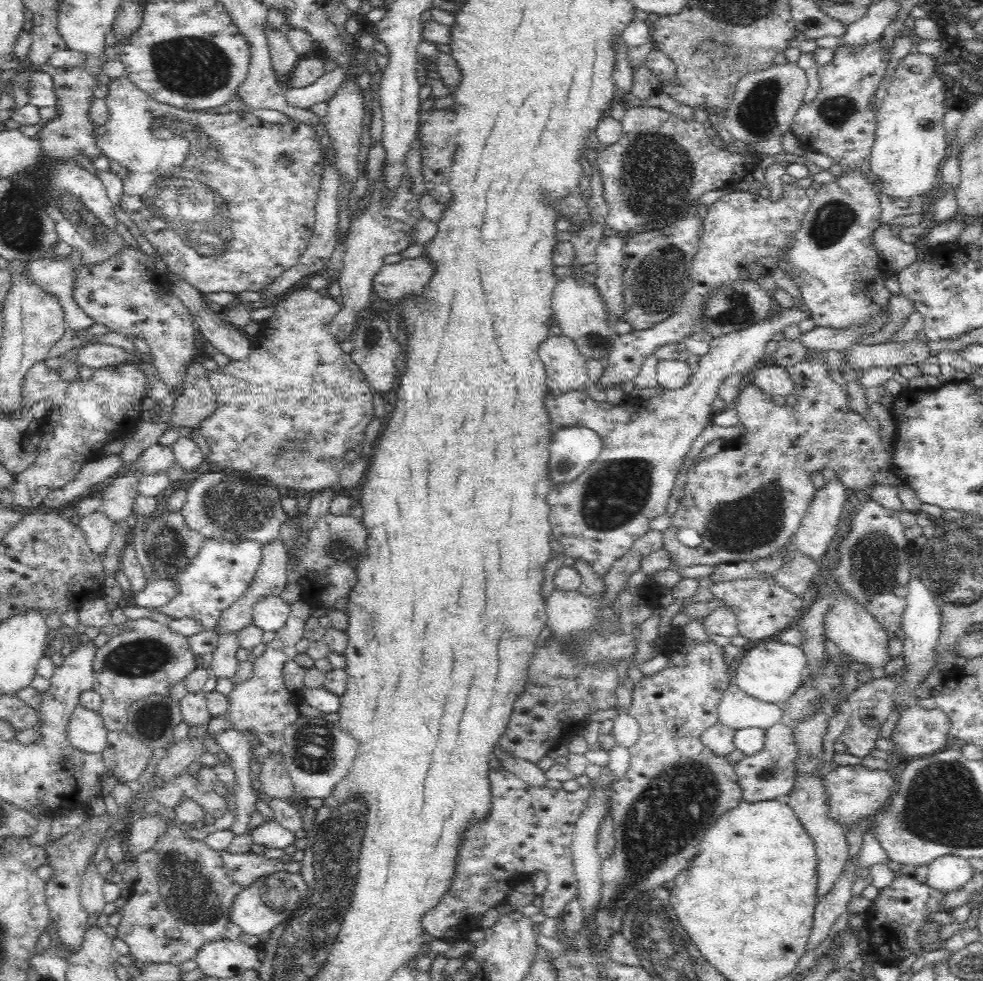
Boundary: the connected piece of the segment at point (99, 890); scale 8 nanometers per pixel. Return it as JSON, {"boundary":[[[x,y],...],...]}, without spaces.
{"boundary":[[[92,858],[81,880],[81,905],[88,914],[100,914],[104,910],[106,899],[103,895],[103,884],[106,878],[100,875]]]}

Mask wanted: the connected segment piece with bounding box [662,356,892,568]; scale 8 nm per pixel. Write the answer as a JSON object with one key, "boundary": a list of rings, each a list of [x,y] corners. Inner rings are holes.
{"boundary":[[[816,356],[814,359],[804,358],[802,362],[796,363],[786,369],[788,370],[791,381],[795,382],[795,397],[797,403],[794,405],[775,405],[772,401],[773,396],[771,394],[760,392],[756,386],[753,386],[753,383],[750,383],[744,390],[740,391],[740,394],[735,398],[732,405],[738,413],[740,422],[744,424],[744,428],[746,428],[746,434],[740,436],[742,442],[734,442],[732,448],[724,446],[723,449],[715,455],[702,457],[700,460],[696,460],[696,464],[688,470],[687,482],[684,486],[684,496],[682,496],[676,512],[671,516],[669,527],[663,531],[662,536],[662,547],[668,550],[668,553],[672,555],[672,566],[670,566],[670,568],[675,568],[676,566],[684,568],[684,566],[696,566],[697,564],[701,564],[702,566],[713,566],[722,563],[730,564],[740,561],[753,561],[760,557],[769,557],[772,554],[776,554],[778,550],[782,549],[791,540],[791,537],[797,531],[797,528],[802,524],[801,520],[807,515],[808,504],[811,504],[812,500],[815,499],[817,490],[814,488],[812,482],[810,482],[812,474],[816,474],[816,472],[820,473],[824,468],[830,468],[830,470],[834,470],[835,476],[843,482],[847,489],[864,490],[865,486],[869,483],[870,478],[876,476],[878,472],[892,470],[892,452],[885,451],[885,448],[882,446],[879,431],[872,429],[864,418],[858,416],[849,409],[849,406],[847,405],[847,395],[844,392],[844,389],[842,389],[840,385],[837,385],[829,376],[827,367],[825,364],[822,364],[819,356]],[[683,528],[693,528],[696,530],[702,537],[702,543],[698,547],[683,545],[677,537],[678,530]]]}

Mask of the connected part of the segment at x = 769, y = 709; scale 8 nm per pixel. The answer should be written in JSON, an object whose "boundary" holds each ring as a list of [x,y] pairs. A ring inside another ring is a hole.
{"boundary":[[[734,681],[724,694],[719,708],[719,722],[735,731],[742,728],[768,730],[782,717],[781,707],[762,702],[743,692]]]}

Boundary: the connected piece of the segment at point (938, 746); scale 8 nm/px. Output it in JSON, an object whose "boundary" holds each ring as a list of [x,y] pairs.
{"boundary":[[[912,704],[900,716],[889,738],[898,748],[892,757],[903,761],[935,754],[948,747],[951,721],[940,708],[926,709]]]}

